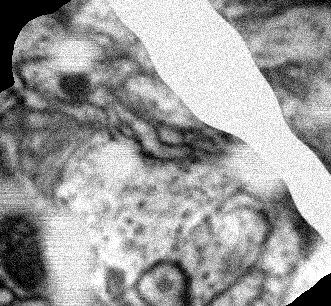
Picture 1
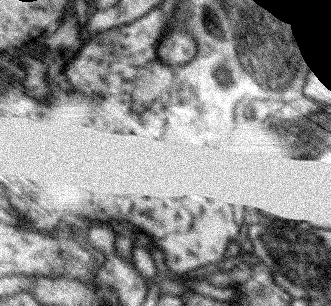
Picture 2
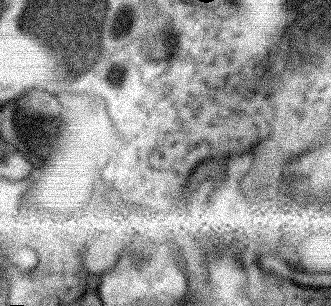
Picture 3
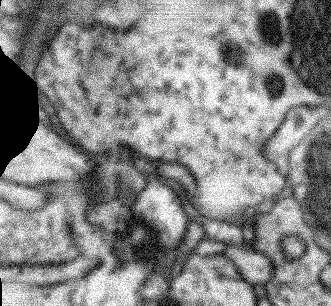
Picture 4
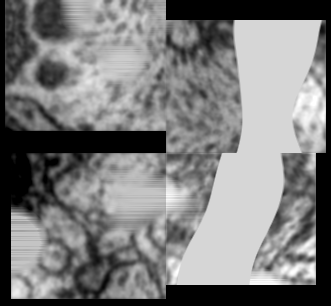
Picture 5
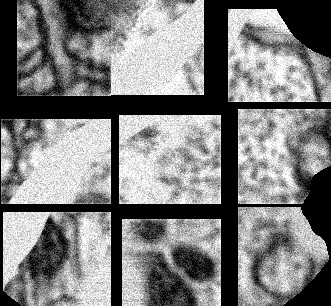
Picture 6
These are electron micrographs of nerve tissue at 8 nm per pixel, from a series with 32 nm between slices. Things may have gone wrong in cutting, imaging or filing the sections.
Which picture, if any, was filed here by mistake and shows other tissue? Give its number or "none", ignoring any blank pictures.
none

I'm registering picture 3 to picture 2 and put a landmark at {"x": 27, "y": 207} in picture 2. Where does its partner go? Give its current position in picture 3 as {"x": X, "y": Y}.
{"x": 309, "y": 126}

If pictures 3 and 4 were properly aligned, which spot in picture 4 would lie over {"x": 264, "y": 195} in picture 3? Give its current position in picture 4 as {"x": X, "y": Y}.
{"x": 120, "y": 191}

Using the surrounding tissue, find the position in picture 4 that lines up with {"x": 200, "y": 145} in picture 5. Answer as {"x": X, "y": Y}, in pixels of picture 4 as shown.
{"x": 134, "y": 110}

